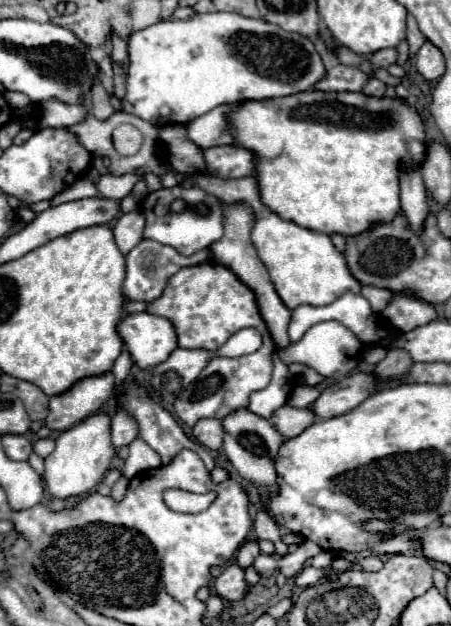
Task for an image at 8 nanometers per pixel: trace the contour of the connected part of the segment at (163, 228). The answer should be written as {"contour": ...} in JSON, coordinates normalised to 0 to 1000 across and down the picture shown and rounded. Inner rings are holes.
{"contour":[[[384,297],[384,300],[353,300],[344,307],[330,307],[317,319],[317,332],[313,332],[317,345],[322,345],[322,371],[317,380],[357,387],[366,393],[384,393],[388,399],[397,399],[397,406],[406,409],[424,409],[441,399],[463,396],[472,387],[481,387],[494,377],[494,329],[486,323],[486,316],[477,316],[472,310],[459,310],[455,304],[441,304],[441,297]],[[388,316],[406,316],[415,326],[432,326],[432,323],[455,323],[468,335],[468,342],[459,345],[441,345],[428,342],[428,335],[406,339],[406,342],[375,342],[370,329],[388,319]]]}

